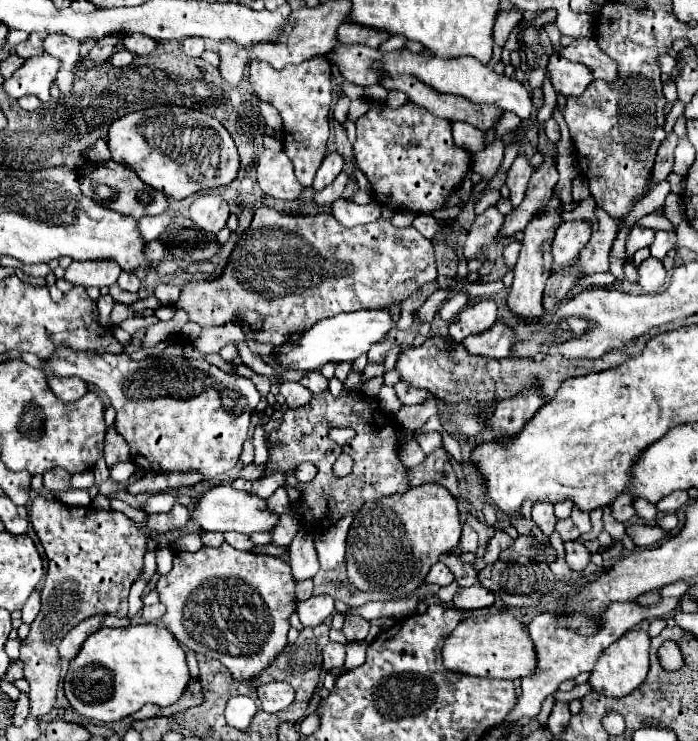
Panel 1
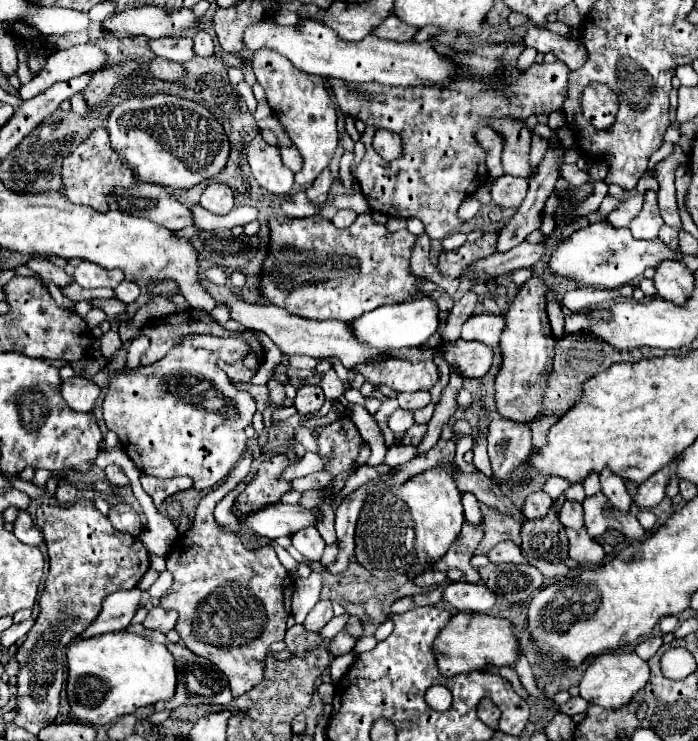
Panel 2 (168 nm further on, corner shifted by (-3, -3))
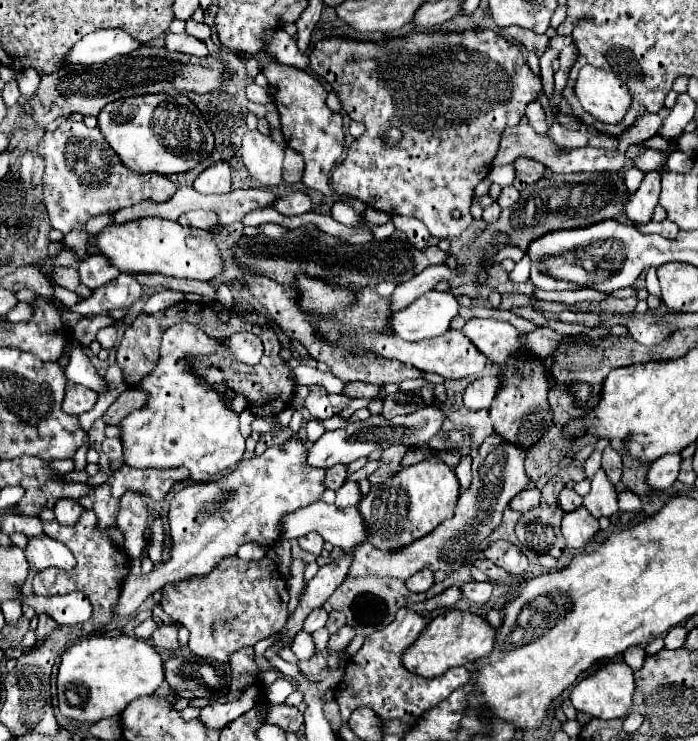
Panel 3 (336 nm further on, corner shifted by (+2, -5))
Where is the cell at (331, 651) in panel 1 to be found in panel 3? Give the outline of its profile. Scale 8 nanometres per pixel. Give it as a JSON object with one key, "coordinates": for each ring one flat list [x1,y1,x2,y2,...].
{"coordinates":[[343,626,339,632,335,632,331,638,329,638,329,650,331,652,343,652,349,642,353,640,355,636,355,630,351,630,351,626]]}

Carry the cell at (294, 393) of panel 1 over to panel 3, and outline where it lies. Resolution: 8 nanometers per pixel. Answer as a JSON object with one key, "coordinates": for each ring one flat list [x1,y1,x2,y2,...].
{"coordinates":[[313,386,309,398,305,400,305,408,309,410,309,414,311,414,313,418,321,418,321,420,331,418,331,416,335,414,323,386]]}

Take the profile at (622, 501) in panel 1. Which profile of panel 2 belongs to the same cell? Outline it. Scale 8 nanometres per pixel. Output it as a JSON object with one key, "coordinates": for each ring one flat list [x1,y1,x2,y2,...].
{"coordinates":[[656,472,652,474,646,482,642,482,638,486,638,492,634,496,634,506,638,510,646,510,652,508,656,504,660,504,664,500,664,490,668,484,668,476,666,472]]}

